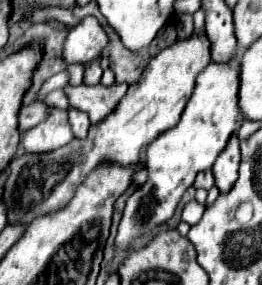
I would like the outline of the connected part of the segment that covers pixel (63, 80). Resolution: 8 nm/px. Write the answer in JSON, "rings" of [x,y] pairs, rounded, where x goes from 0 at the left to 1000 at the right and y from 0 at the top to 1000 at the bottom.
{"rings":[[[221,256],[221,263],[206,263],[206,270],[191,270],[176,291],[168,291],[168,305],[153,312],[153,354],[160,354],[160,340],[176,333],[176,326],[191,326],[198,312],[237,312],[237,305],[252,305],[260,298],[260,256]]]}

